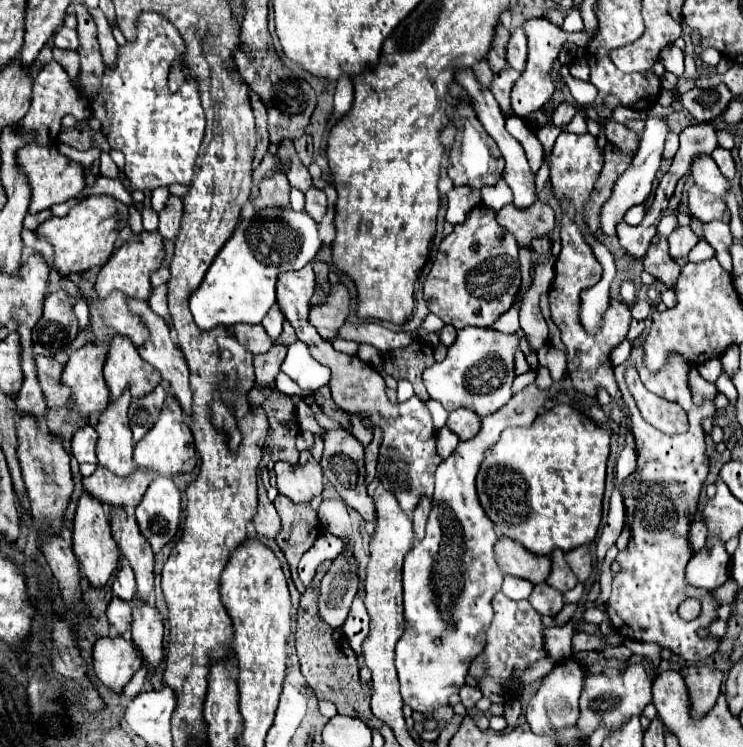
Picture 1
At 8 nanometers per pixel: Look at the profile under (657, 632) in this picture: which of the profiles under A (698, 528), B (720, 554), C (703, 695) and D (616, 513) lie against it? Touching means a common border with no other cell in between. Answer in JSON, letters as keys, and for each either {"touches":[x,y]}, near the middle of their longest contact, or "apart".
{"A":{"touches":[689,537]},"B":{"touches":[688,582]},"C":{"touches":[693,663]},"D":{"touches":[622,502]}}

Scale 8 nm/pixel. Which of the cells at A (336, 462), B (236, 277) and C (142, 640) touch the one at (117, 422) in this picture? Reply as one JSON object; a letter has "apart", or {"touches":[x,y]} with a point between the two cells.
{"A":"apart","B":"apart","C":"apart"}

